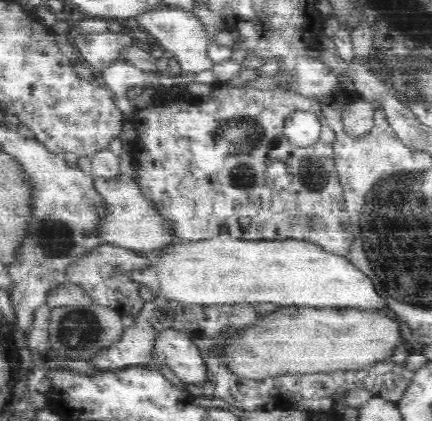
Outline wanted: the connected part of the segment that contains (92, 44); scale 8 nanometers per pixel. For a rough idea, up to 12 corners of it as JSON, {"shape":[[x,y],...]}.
{"shape":[[125,30],[80,33],[72,44],[97,73],[135,41]]}

